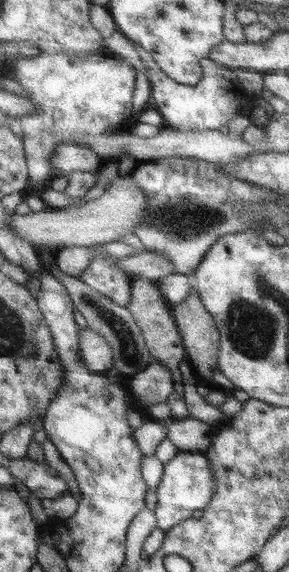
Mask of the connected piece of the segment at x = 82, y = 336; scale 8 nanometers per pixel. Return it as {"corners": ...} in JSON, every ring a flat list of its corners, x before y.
{"corners":[[79,331,79,350,81,363,89,371,107,372,113,368,113,349,97,331]]}

